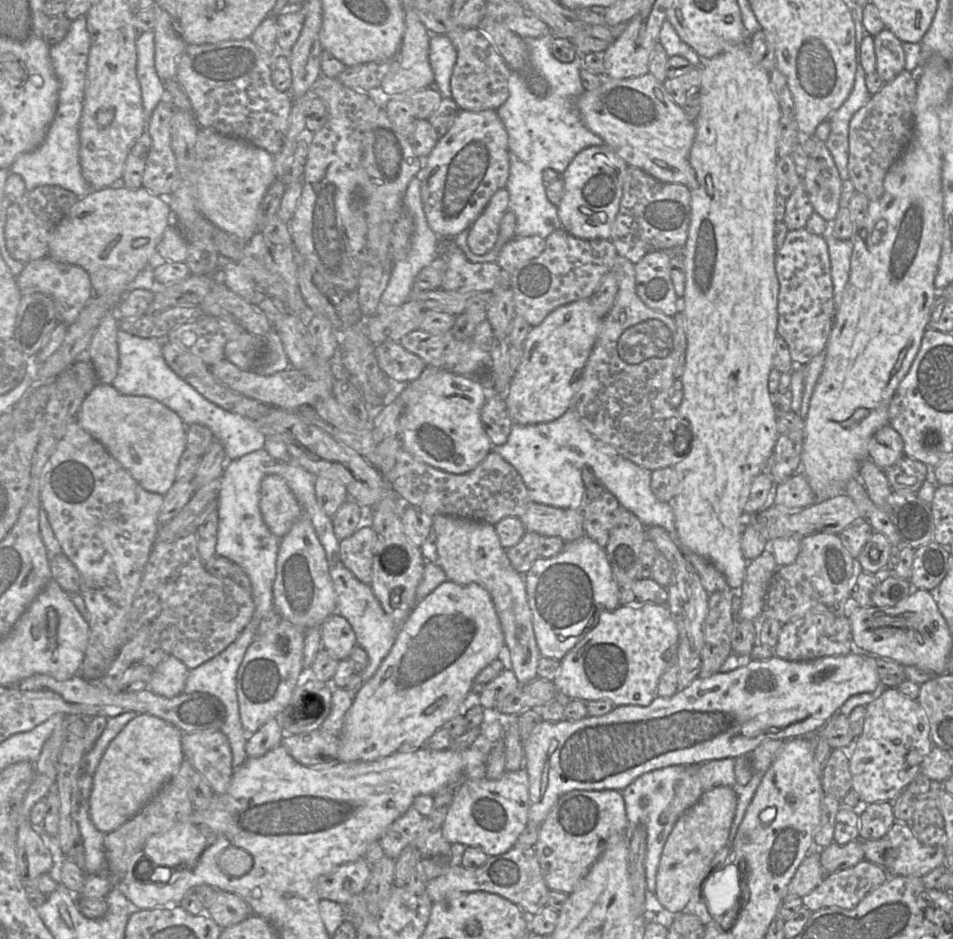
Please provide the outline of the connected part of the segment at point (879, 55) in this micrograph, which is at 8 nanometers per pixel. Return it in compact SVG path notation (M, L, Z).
M886 28L873 37L876 72L884 83L890 82L905 69L902 42Z

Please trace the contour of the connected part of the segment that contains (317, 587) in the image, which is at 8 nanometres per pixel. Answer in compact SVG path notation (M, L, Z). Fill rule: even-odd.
M304 511L288 533L280 539L273 595L274 608L281 618L303 630L320 627L327 618L337 612L336 593L329 574L326 553L311 518Z

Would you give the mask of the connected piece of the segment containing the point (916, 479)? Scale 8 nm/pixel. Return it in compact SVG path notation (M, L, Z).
M904 454L884 472L892 492L909 494L917 493L922 484L931 478L931 469L924 463Z

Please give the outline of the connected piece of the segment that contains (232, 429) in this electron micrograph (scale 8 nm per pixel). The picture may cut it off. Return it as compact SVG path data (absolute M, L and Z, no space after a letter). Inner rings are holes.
M118 329L117 340L119 366L112 385L118 392L124 395L147 396L159 401L177 413L187 427L192 424L208 427L215 440L224 447L228 460L263 449L266 436L257 429L254 420L224 410L212 403L168 366L162 353L163 340L141 338L121 329Z

